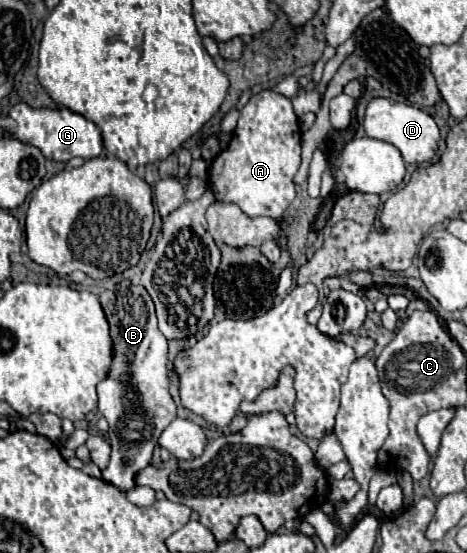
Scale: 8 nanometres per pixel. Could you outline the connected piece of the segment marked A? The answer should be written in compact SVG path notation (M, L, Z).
M279 92L253 94L239 114L229 146L213 160L209 182L215 200L237 204L249 218L279 218L295 198L293 176L301 162L301 130L291 100Z

